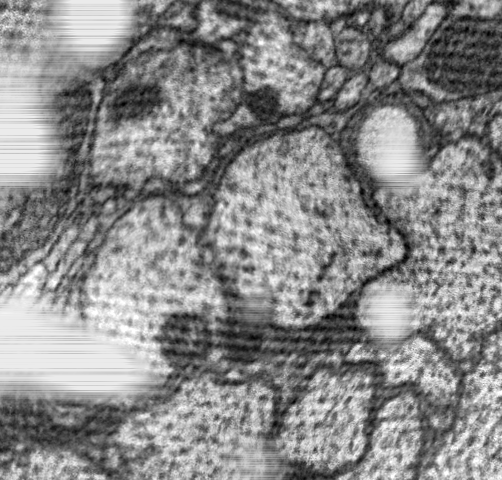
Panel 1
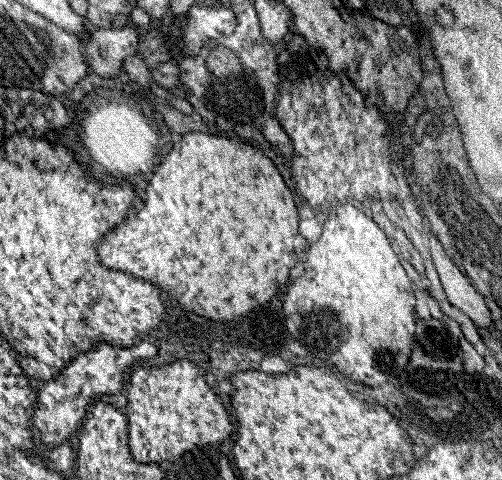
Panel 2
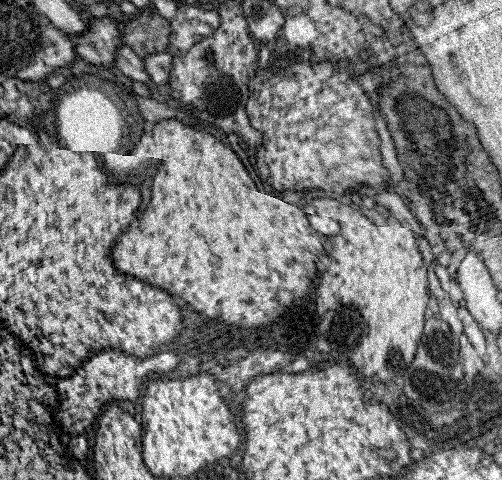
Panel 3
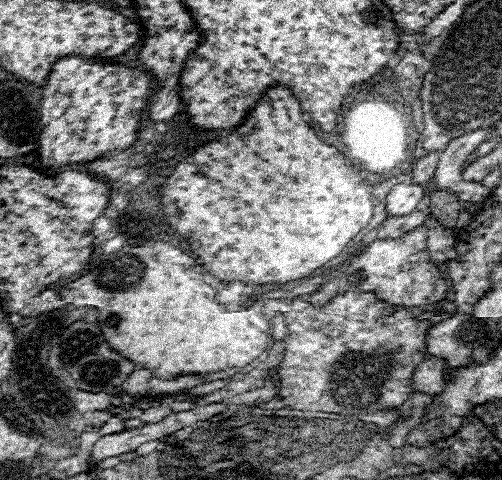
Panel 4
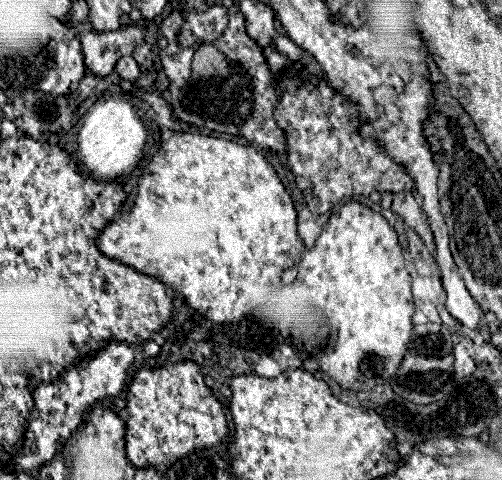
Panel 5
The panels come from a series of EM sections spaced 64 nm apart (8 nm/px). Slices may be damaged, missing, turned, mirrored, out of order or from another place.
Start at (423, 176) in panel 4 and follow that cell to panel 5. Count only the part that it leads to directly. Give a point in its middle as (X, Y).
(100, 52)

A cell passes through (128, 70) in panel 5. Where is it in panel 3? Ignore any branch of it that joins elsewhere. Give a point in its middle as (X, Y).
(129, 63)

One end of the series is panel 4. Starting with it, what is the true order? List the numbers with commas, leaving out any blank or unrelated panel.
4, 1, 3, 2, 5

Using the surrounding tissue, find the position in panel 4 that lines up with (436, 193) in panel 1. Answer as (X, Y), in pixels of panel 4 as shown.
(336, 63)

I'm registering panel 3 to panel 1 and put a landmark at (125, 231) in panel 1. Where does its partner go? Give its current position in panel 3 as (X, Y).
(394, 233)

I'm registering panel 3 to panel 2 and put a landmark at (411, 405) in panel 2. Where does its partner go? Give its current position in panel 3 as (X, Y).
(414, 406)

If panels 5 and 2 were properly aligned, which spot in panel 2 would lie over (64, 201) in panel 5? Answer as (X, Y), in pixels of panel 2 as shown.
(73, 206)

